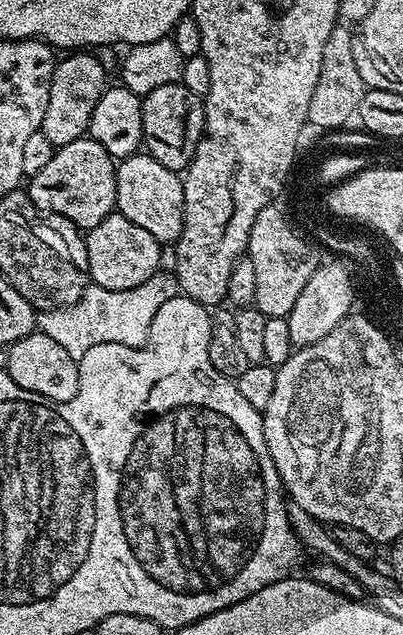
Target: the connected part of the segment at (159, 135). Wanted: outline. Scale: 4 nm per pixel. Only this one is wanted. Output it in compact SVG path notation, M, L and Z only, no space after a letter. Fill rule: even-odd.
M171 82L162 84L162 88L154 88L154 92L143 95L142 132L144 133L143 149L162 168L170 168L177 172L188 169L194 160L194 152L204 135L204 99L199 94L190 92L184 83Z

